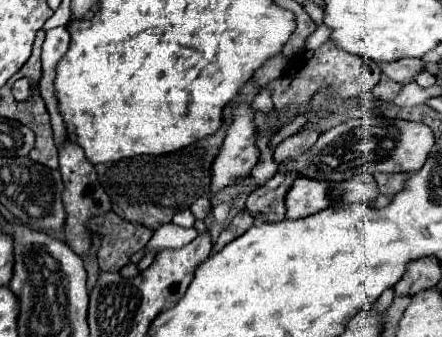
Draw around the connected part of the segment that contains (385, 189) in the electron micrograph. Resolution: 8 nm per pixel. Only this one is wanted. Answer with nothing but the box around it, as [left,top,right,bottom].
[374,174,410,196]

